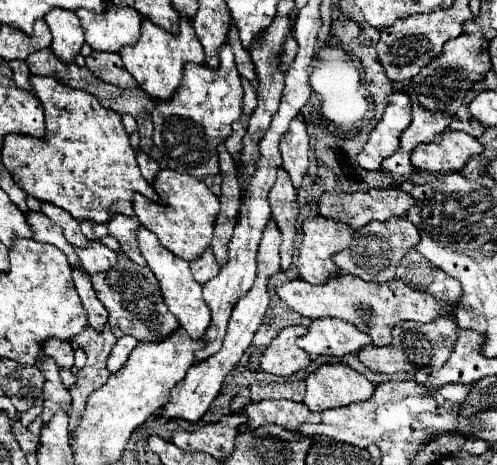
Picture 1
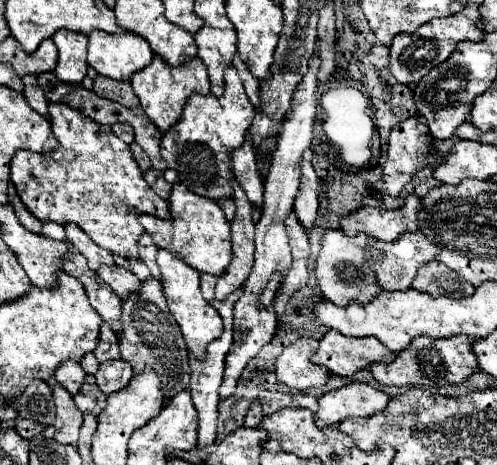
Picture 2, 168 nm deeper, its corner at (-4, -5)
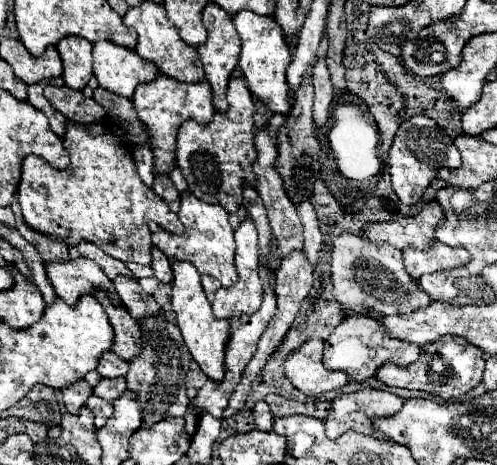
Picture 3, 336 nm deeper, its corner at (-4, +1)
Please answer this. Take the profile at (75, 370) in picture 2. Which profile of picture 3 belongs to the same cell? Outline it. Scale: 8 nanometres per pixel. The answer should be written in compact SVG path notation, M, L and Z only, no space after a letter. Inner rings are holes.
M84 378L78 380L78 382L68 384L66 388L62 388L66 410L68 412L78 412L86 404L86 400L88 400L90 394L92 394L92 386Z

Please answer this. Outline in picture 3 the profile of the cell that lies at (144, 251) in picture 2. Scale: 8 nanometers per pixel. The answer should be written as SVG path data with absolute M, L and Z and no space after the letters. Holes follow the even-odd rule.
M156 246L152 248L152 270L154 270L154 276L160 282L170 282L172 280L170 260L166 260L166 256L162 256L162 252Z

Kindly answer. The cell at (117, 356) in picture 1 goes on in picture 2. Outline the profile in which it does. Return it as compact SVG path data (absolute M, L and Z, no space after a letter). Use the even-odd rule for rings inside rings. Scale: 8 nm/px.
M108 360L108 362L100 364L94 378L96 378L96 386L104 394L112 394L112 392L118 392L124 386L128 386L128 382L132 378L132 368L126 360Z

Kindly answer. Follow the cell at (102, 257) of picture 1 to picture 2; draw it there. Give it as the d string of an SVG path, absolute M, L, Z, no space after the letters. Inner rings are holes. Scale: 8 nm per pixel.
M102 266L98 270L98 276L122 298L126 300L130 294L138 292L140 290L140 280L128 272L126 268L120 268L120 266L114 266L114 268L108 268L108 266Z

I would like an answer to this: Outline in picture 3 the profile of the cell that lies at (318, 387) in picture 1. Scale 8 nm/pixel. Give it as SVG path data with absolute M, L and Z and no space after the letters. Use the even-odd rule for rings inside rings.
M364 388L350 394L342 392L330 404L332 404L332 412L324 420L326 436L338 438L344 434L344 430L356 430L362 434L384 438L384 434L380 434L370 426L370 420L376 416L396 414L402 408L404 400L386 390Z

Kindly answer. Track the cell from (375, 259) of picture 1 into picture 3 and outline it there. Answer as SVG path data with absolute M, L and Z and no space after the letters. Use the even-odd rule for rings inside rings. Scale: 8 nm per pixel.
M432 240L432 246L426 250L406 248L406 250L402 250L402 256L404 256L406 272L414 280L418 280L418 276L428 274L428 272L464 266L466 260L470 258L470 254L464 248L450 248L450 246L442 244L440 240Z

